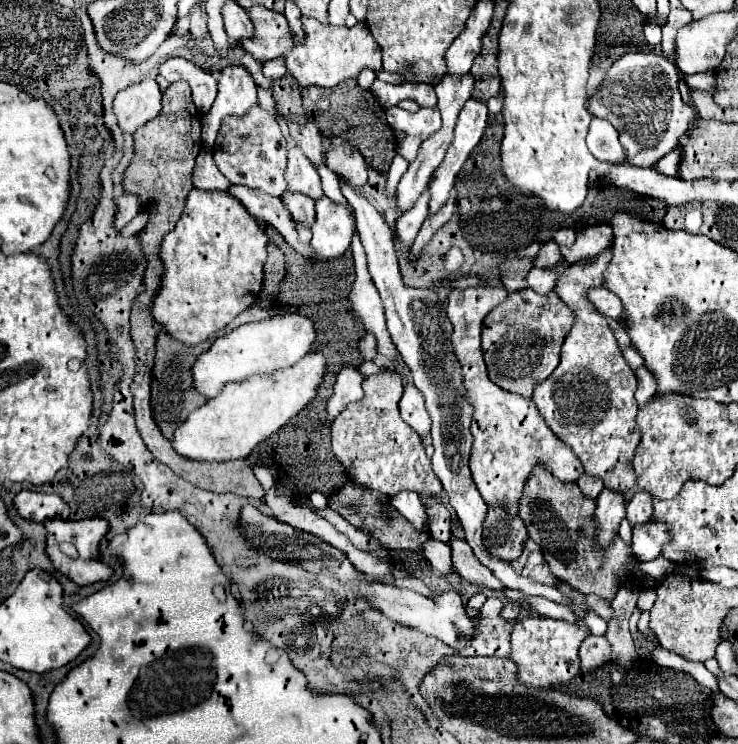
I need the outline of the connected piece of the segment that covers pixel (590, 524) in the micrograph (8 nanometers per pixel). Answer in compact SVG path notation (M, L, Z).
M538 463L534 471L530 473L520 505L518 505L518 517L528 525L528 537L536 541L544 553L544 559L560 581L566 581L580 593L596 593L598 597L612 599L618 591L618 565L626 565L626 561L632 561L630 547L618 537L614 541L614 549L610 549L610 557L606 557L606 565L602 565L602 573L598 573L598 553L594 553L594 521L590 521L594 513L594 501L582 497L576 483L562 483L558 481L544 463Z

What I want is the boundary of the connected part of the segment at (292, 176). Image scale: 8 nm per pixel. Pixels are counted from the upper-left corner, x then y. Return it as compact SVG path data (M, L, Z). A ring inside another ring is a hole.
M288 153L288 167L286 167L286 191L298 191L312 199L324 197L320 175L309 159L302 153Z

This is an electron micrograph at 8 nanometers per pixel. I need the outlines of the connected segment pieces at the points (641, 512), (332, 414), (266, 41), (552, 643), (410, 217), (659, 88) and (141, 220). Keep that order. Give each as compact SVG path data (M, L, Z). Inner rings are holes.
M634 493L630 503L626 505L626 519L632 527L644 525L652 519L652 501L648 493Z
M344 367L338 375L336 375L336 383L334 383L334 393L332 397L326 401L326 419L322 425L330 425L340 413L342 409L352 403L358 401L362 397L362 375L354 369L354 367Z
M252 5L248 9L250 21L254 25L254 35L240 39L240 47L250 53L256 61L270 61L284 57L288 73L296 79L298 87L308 87L308 85L318 85L318 87L336 87L344 79L356 79L362 67L370 69L380 69L382 67L382 53L378 49L378 43L374 37L370 37L370 31L366 29L364 23L358 23L354 27L332 27L324 25L316 19L302 17L302 27L304 27L304 41L298 43L292 35L292 29L282 13L270 11L262 5Z
M524 617L518 619L510 631L510 659L516 663L516 681L522 683L528 689L552 689L556 685L566 685L570 683L578 671L580 671L580 659L578 659L578 647L586 639L588 627L580 621L578 625L566 623L566 621L556 621L548 617Z
M426 193L416 201L416 205L414 205L414 209L410 209L410 213L398 217L398 221L396 221L396 237L404 247L410 247L414 243L414 237L420 231L424 217L426 217Z
M626 53L616 61L604 79L604 93L594 93L590 97L588 111L594 117L608 119L620 133L626 161L646 169L652 169L658 159L674 149L696 113L694 107L680 99L678 67L656 53Z
M138 213L138 215L120 231L120 235L122 235L122 237L132 237L132 235L136 235L140 229L144 229L146 221L148 221L148 215L146 215L146 213Z

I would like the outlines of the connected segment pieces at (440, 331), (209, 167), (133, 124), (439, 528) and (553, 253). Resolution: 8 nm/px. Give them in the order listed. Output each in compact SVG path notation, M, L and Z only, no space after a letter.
M340 179L340 189L348 203L356 211L356 225L360 233L360 241L366 249L368 257L368 271L372 275L372 281L382 297L384 315L386 315L386 327L388 333L398 347L404 363L410 367L414 385L422 391L426 399L426 411L432 419L432 439L434 439L434 455L432 455L432 467L438 479L444 485L444 491L448 495L448 501L452 509L456 511L462 531L466 537L466 543L472 547L474 555L482 565L486 565L494 575L512 589L520 589L530 595L544 595L558 603L566 603L578 617L584 615L584 611L576 605L572 605L558 589L550 585L534 583L528 577L522 577L514 573L514 569L506 561L498 561L496 557L490 557L482 545L482 523L488 511L488 505L480 497L470 469L468 469L468 457L470 457L470 445L472 445L472 433L470 433L470 405L466 405L466 399L462 397L462 375L458 369L458 361L454 361L454 351L450 349L450 321L446 317L446 307L438 301L438 297L428 289L412 289L404 285L400 275L400 265L394 249L394 237L392 229L388 227L384 215L376 211L364 197L358 193L352 185L346 185L346 181Z
M206 147L198 153L192 181L194 181L196 189L204 189L204 191L214 191L214 189L224 191L230 185L230 181L226 181L226 177L216 167L210 147Z
M144 79L124 91L114 99L114 115L122 133L134 133L146 121L154 119L160 113L162 93L154 79Z
M438 499L428 501L426 509L428 509L428 517L430 517L432 539L448 543L450 541L450 513L448 513L448 509Z
M548 241L540 247L538 255L534 257L534 265L536 267L550 267L554 263L562 261L562 253L560 253L560 247L556 241Z

